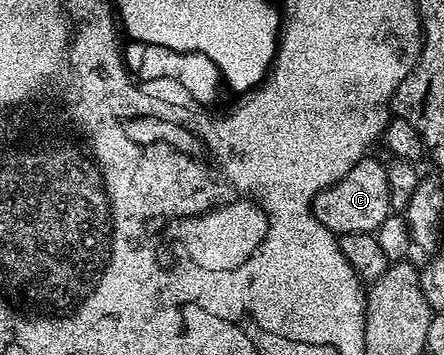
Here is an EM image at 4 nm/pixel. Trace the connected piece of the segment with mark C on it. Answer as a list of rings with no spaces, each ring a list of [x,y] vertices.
[[[373,155],[362,157],[340,182],[317,192],[312,201],[314,217],[324,225],[329,232],[338,236],[344,234],[360,234],[361,232],[377,233],[380,222],[392,215],[390,199],[388,198],[387,165],[373,160]]]

